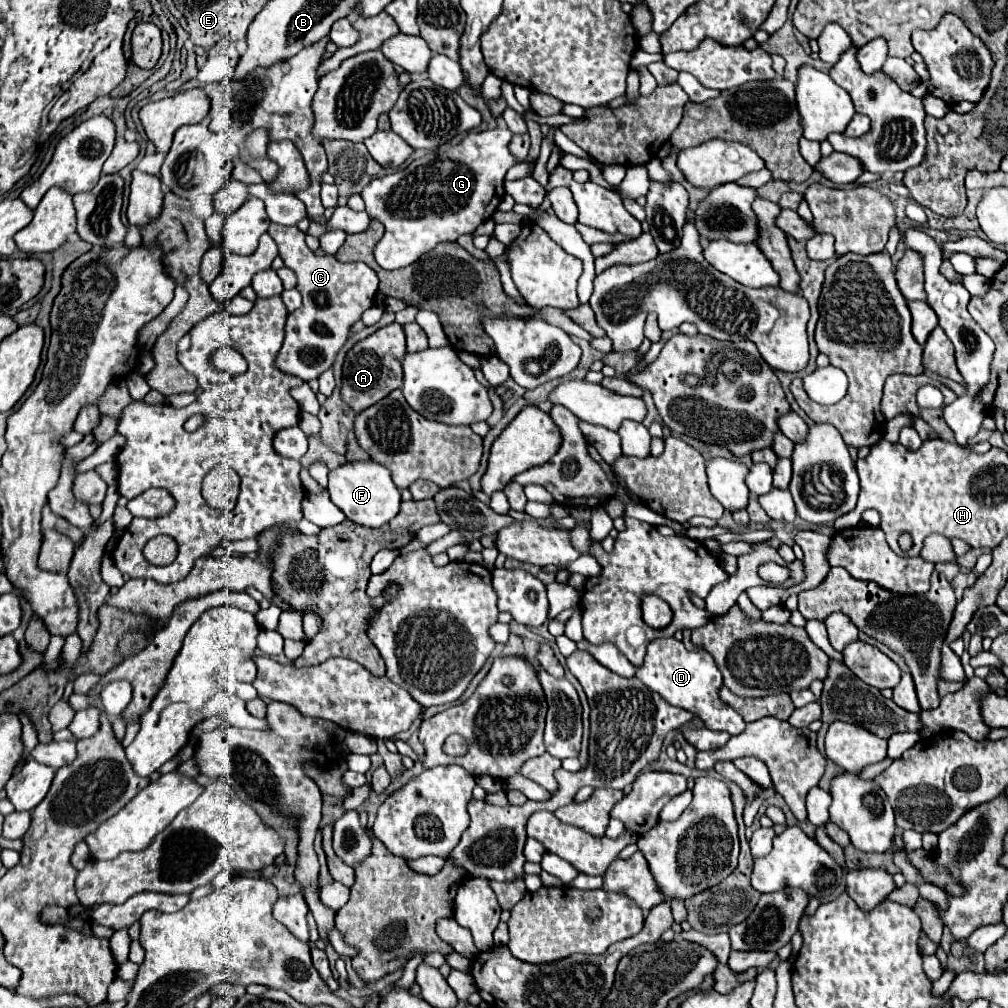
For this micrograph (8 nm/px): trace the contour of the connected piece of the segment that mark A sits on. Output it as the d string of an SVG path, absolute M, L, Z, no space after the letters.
M390 323L370 337L358 341L344 359L342 365L342 401L352 407L354 413L360 413L380 399L384 399L390 391L398 389L402 383L402 359L406 355L406 335L400 323Z

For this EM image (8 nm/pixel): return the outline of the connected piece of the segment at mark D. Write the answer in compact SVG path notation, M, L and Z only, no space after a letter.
M668 637L668 639L656 639L648 645L648 653L644 659L644 665L636 671L636 677L656 691L664 701L670 705L682 707L700 719L704 719L708 729L718 729L718 731L728 731L730 735L740 735L744 731L746 723L744 719L726 703L720 701L718 691L722 687L722 673L716 667L716 661L712 655L704 649L700 651L688 651L682 641Z

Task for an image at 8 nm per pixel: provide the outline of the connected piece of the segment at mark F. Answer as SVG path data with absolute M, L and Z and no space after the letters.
M348 461L342 467L330 471L328 491L332 503L346 515L346 519L362 525L362 527L382 527L390 519L398 515L400 509L400 491L392 483L390 471L380 463L368 461Z

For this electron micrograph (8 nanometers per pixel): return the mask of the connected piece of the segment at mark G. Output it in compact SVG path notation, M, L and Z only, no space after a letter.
M498 125L492 131L468 133L464 141L452 147L452 151L448 153L420 157L402 171L372 179L360 195L366 203L366 213L370 215L370 219L380 221L386 229L384 237L374 249L378 265L388 271L406 267L408 263L420 259L422 253L436 247L440 241L456 241L460 235L472 233L484 219L490 219L504 197L504 175L516 163L516 159L508 151L510 139L512 133L504 125Z

